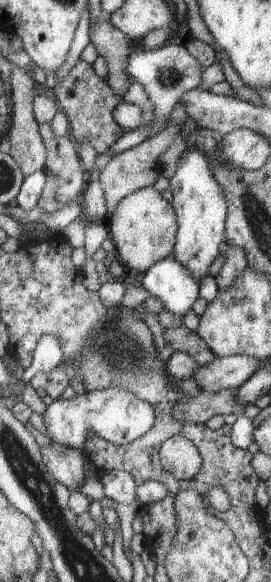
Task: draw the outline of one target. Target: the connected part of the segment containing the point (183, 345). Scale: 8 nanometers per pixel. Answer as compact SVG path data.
M185 326L166 330L165 338L174 346L176 352L189 353L201 366L218 357L197 331L193 332Z

